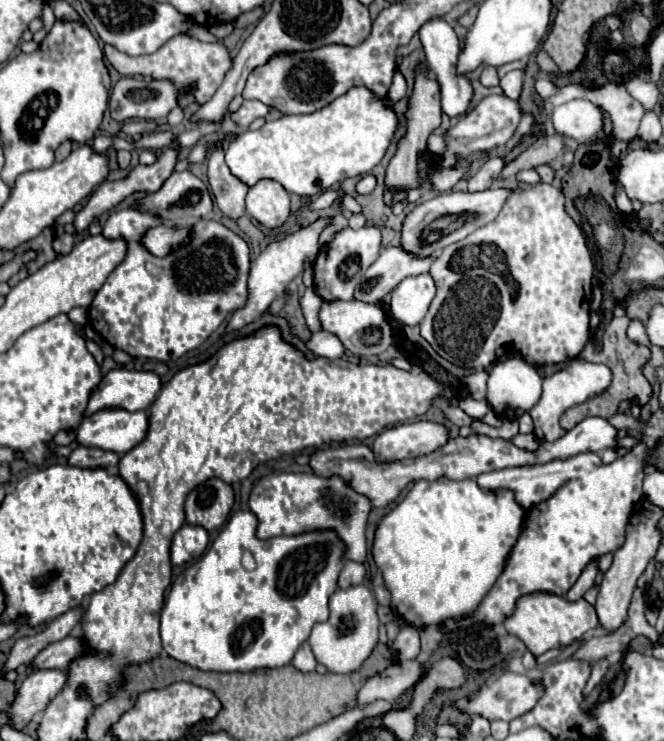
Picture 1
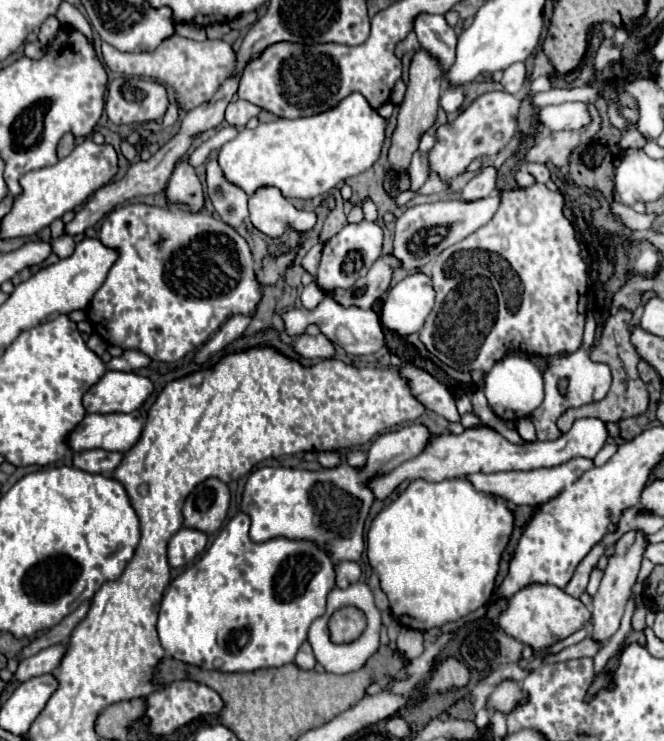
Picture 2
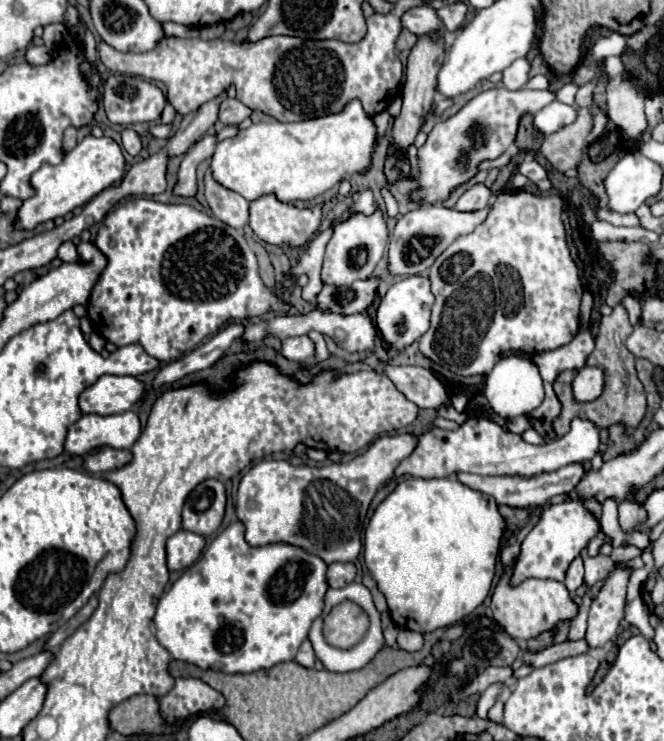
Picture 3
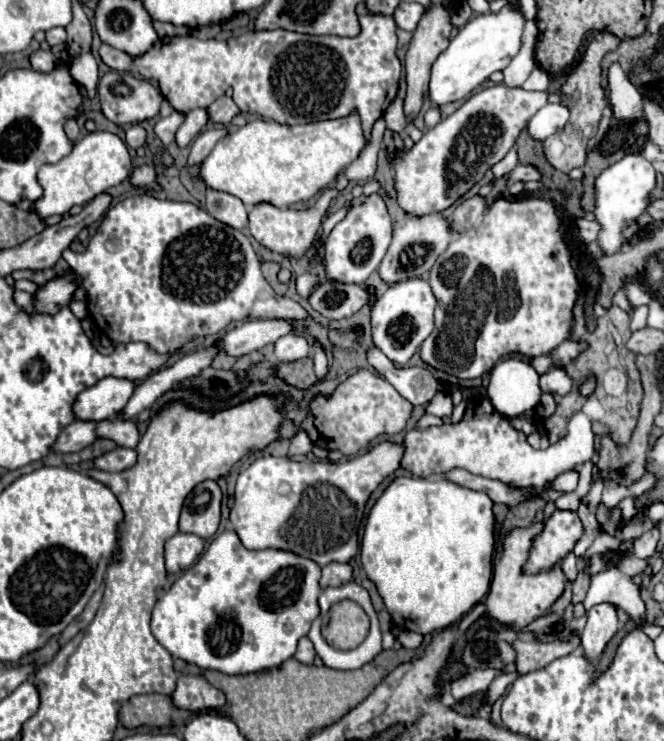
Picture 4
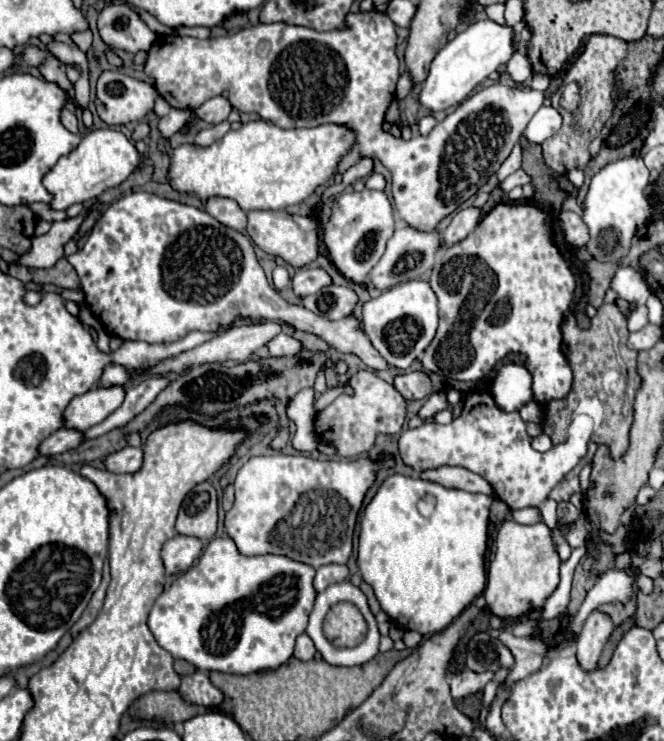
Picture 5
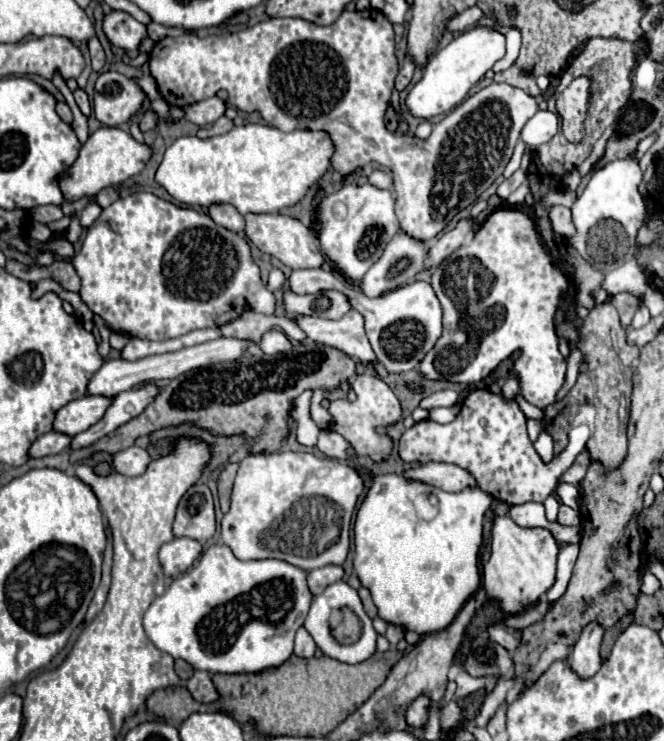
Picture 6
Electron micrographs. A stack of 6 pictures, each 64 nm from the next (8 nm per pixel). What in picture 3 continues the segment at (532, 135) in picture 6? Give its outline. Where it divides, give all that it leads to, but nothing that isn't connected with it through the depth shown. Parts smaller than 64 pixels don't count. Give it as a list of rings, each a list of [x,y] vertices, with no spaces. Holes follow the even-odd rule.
[[[550,102],[542,110],[534,114],[534,128],[542,134],[558,132],[560,128],[572,124],[576,120],[576,108],[562,104],[562,102]]]

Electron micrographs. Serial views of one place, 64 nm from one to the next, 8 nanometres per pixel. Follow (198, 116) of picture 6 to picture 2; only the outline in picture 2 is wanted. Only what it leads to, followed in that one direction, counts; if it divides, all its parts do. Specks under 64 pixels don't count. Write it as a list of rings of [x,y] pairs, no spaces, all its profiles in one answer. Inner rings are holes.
[[[236,100],[236,102],[230,102],[230,104],[228,104],[224,118],[226,118],[228,124],[232,124],[232,126],[236,126],[236,128],[244,128],[250,118],[258,116],[258,112],[260,112],[258,106],[250,104],[250,102],[246,102],[246,100]]]

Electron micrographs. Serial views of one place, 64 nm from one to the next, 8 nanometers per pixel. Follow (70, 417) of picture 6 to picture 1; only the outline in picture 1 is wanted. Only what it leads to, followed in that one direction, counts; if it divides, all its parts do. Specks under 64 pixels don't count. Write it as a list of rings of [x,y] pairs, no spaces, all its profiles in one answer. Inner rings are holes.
[[[126,368],[110,370],[92,390],[86,414],[104,408],[124,408],[128,412],[146,410],[160,390],[160,378],[154,372],[136,372]]]

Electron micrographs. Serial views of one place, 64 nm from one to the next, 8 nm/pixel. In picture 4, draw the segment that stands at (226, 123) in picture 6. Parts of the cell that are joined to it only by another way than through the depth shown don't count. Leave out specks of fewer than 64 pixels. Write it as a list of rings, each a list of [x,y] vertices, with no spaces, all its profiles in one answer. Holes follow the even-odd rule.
[[[224,126],[224,128],[202,130],[202,132],[198,134],[198,138],[194,140],[194,144],[192,144],[190,158],[188,158],[188,166],[194,166],[194,164],[198,164],[200,160],[204,160],[204,158],[212,152],[214,144],[216,144],[220,138],[224,138],[224,136],[226,136],[226,132],[228,132],[228,128],[226,128],[226,126]]]

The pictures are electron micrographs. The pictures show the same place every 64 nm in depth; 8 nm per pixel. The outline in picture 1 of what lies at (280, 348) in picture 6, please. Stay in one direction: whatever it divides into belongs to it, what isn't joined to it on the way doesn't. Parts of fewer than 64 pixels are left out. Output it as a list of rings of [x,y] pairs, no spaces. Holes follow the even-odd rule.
[[[324,330],[312,334],[310,340],[306,342],[306,348],[308,348],[314,356],[324,356],[324,358],[330,358],[330,360],[340,358],[340,356],[344,354],[342,342],[340,342],[336,336],[332,336],[330,332],[324,332]]]

